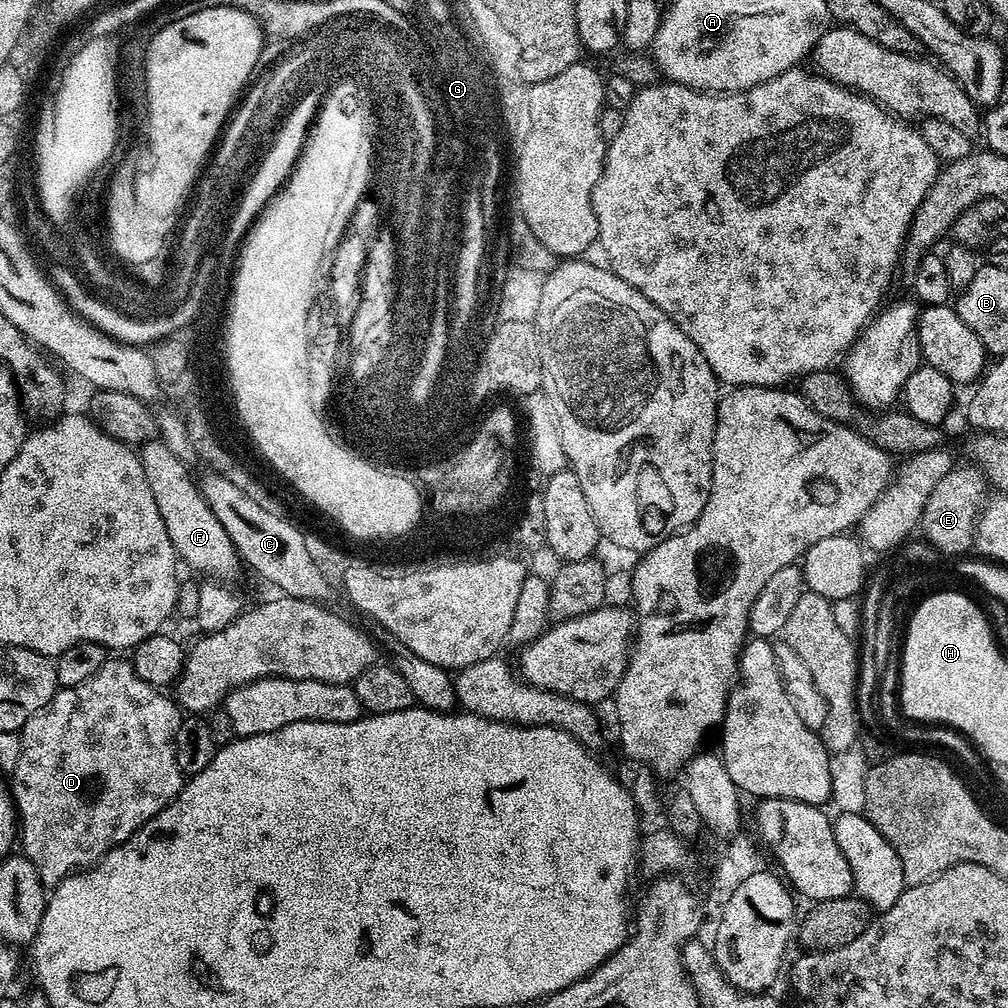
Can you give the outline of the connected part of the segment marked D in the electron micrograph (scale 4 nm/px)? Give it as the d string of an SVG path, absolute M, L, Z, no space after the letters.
M110 658L86 682L60 688L42 710L20 729L21 757L10 772L10 791L18 817L18 844L46 886L55 886L73 872L87 870L112 848L126 842L182 789L186 779L178 766L176 735L182 709L168 694L135 696L124 692L124 668Z

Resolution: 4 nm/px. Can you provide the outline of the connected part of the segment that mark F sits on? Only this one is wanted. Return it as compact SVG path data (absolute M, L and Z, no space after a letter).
M153 438L139 449L140 465L146 474L146 482L150 482L150 494L154 494L154 503L158 506L158 514L162 514L162 522L166 522L166 534L170 534L170 542L174 546L177 557L184 560L204 578L216 582L232 582L242 569L242 561L234 542L230 542L230 534L218 518L214 518L214 510L200 493L200 485L190 473L189 465L174 458L172 451L160 439Z

